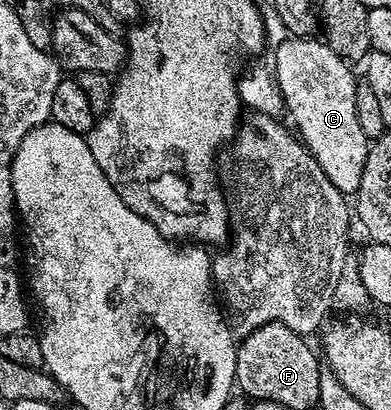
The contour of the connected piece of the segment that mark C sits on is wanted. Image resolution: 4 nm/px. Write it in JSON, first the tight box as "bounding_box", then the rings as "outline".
{"bounding_box":[272,38,371,194],"outline":[[[286,38],[274,52],[272,71],[282,91],[285,109],[294,118],[297,133],[308,151],[314,155],[318,165],[324,170],[328,182],[343,194],[357,193],[360,178],[364,174],[364,162],[368,158],[371,141],[361,128],[361,118],[357,110],[357,83],[349,63],[317,38]]]}

